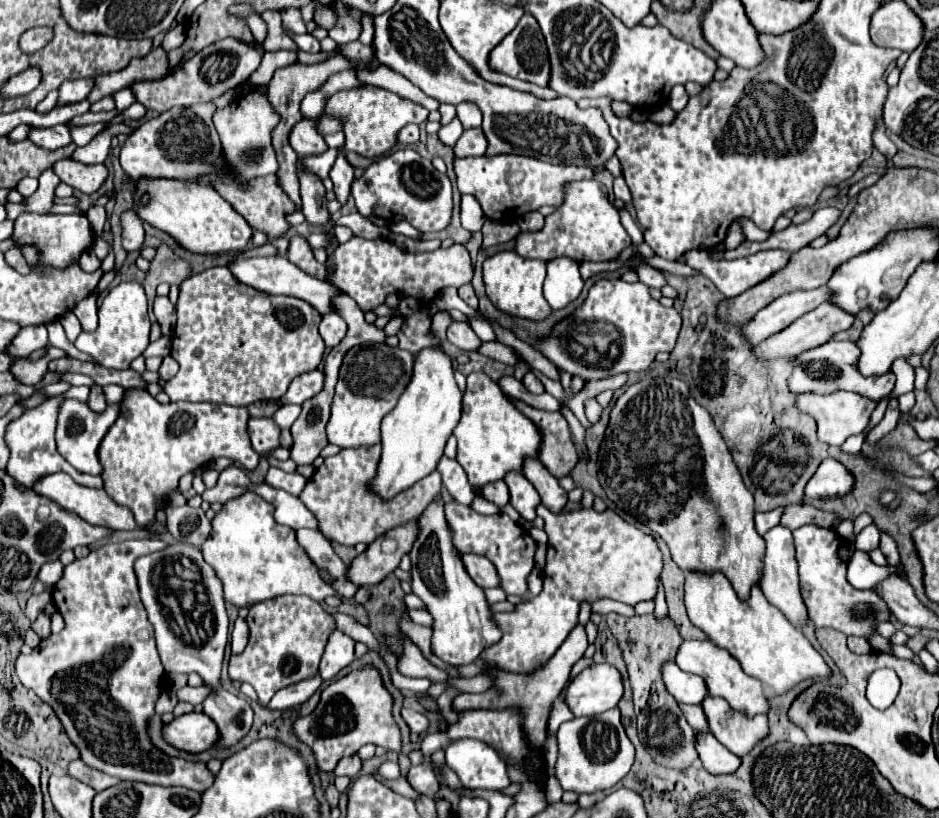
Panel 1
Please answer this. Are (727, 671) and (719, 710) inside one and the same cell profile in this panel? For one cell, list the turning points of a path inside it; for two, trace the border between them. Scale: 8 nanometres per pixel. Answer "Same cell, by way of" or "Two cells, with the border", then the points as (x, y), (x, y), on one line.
Two cells, with the border (709, 693), (712, 696), (723, 698), (734, 710), (745, 712), (747, 717), (754, 717), (758, 714), (767, 715)

